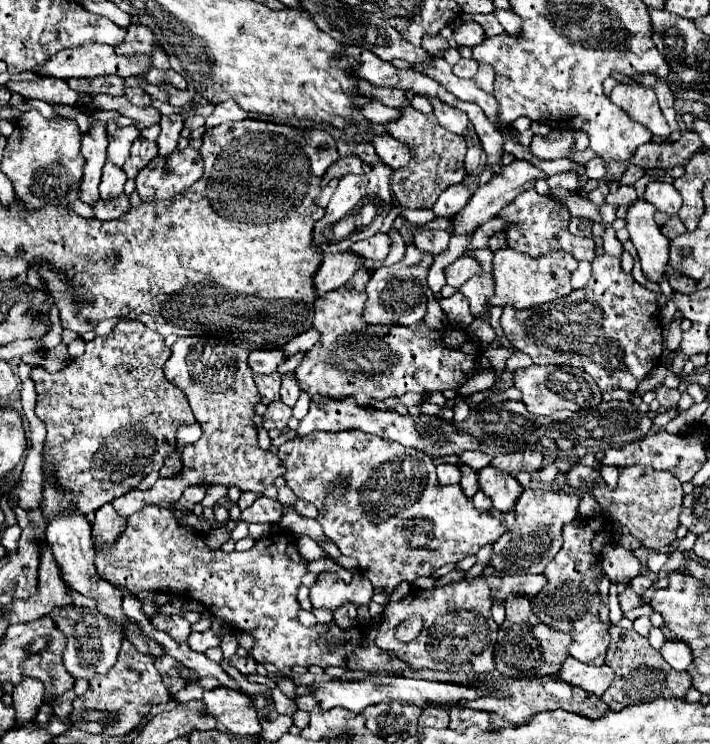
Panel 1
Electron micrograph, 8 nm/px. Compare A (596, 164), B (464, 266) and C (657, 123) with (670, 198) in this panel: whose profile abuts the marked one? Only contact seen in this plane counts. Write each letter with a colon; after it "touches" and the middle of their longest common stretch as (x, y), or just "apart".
A: apart
B: apart
C: apart

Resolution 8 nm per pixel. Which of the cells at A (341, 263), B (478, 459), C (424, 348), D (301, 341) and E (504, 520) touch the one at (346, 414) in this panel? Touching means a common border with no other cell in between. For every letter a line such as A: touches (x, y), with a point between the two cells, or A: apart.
A: apart
B: touches (467, 450)
C: touches (343, 397)
D: apart
E: touches (372, 434)

